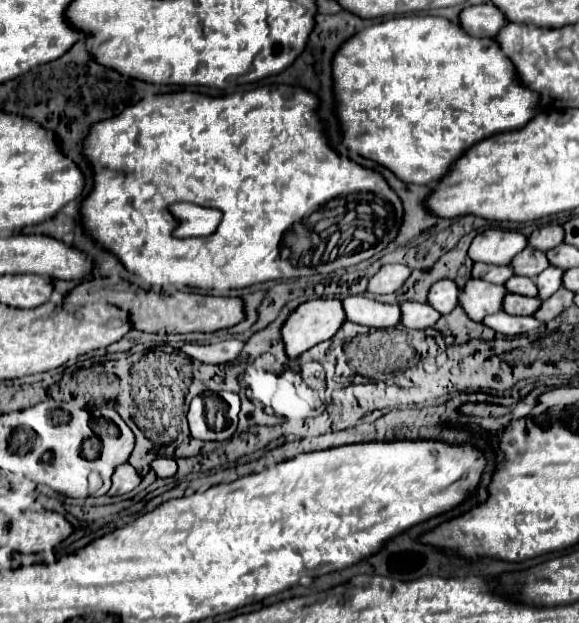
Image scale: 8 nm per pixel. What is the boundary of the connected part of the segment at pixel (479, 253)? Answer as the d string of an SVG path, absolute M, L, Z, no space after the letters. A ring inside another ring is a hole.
M490 228L472 240L468 256L474 262L506 266L524 248L526 248L526 236L524 234L506 232L500 228Z

